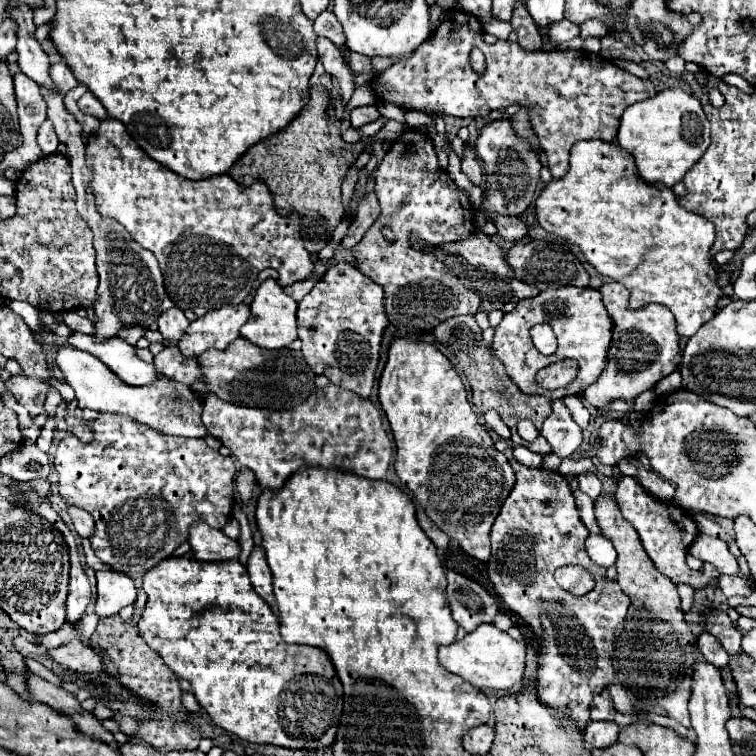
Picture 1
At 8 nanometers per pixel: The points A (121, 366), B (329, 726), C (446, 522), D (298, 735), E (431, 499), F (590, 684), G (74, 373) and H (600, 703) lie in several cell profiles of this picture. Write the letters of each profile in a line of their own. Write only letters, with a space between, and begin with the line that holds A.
A
B D
C E
F
G
H

